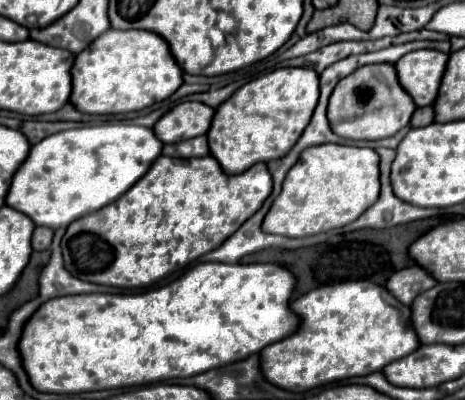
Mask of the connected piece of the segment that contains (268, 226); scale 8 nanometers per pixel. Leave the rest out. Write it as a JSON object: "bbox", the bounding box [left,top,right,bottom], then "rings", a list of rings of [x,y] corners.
{"bbox":[261,144,379,238],"rings":[[[321,144],[311,146],[301,152],[297,164],[289,170],[283,180],[283,190],[271,204],[261,228],[267,234],[281,234],[289,238],[305,238],[319,232],[327,232],[333,228],[341,228],[351,224],[377,200],[379,192],[379,156],[373,148],[357,148],[357,146],[341,146],[341,144]]]}

